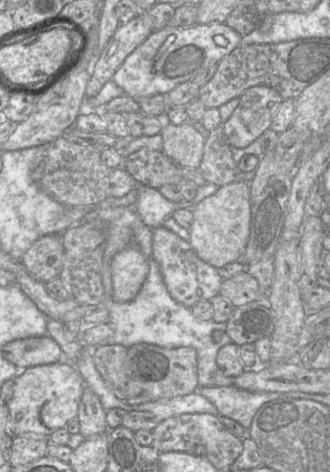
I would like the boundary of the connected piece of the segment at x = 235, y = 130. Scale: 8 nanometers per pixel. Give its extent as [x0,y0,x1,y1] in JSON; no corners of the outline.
[222,85,283,148]

